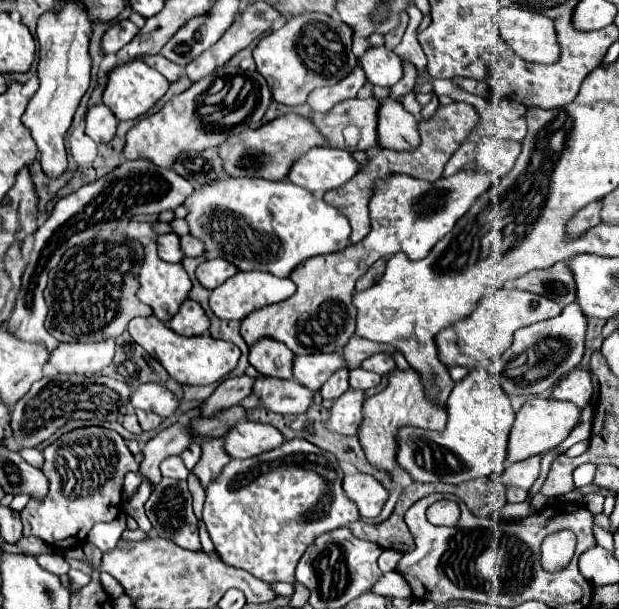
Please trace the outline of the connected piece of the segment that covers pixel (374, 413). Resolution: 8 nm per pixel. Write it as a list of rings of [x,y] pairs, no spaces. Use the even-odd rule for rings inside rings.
[[[412,368],[392,370],[386,390],[366,398],[364,402],[364,422],[358,432],[362,450],[374,468],[390,476],[394,476],[400,470],[400,466],[396,464],[396,452],[398,452],[398,430],[402,426],[418,426],[424,430],[444,430],[446,426],[446,410],[426,400],[422,378],[418,378],[418,372]]]

